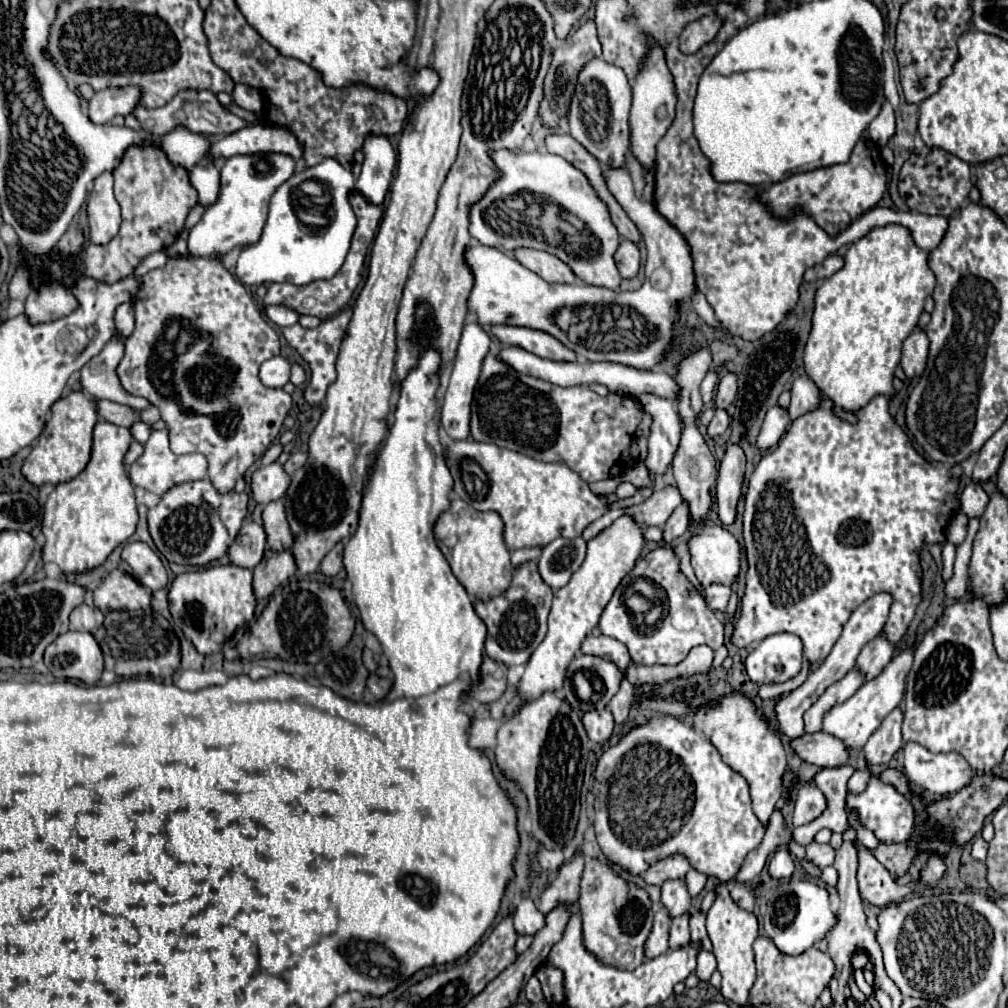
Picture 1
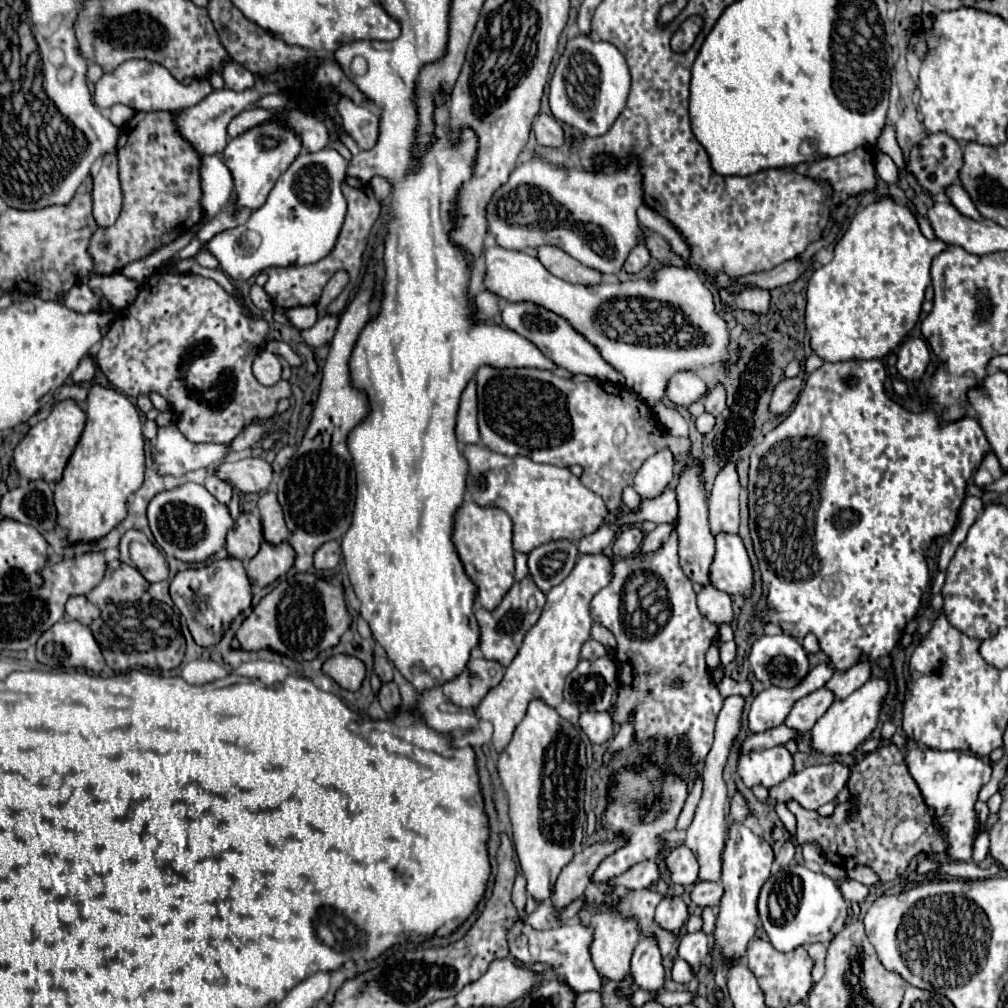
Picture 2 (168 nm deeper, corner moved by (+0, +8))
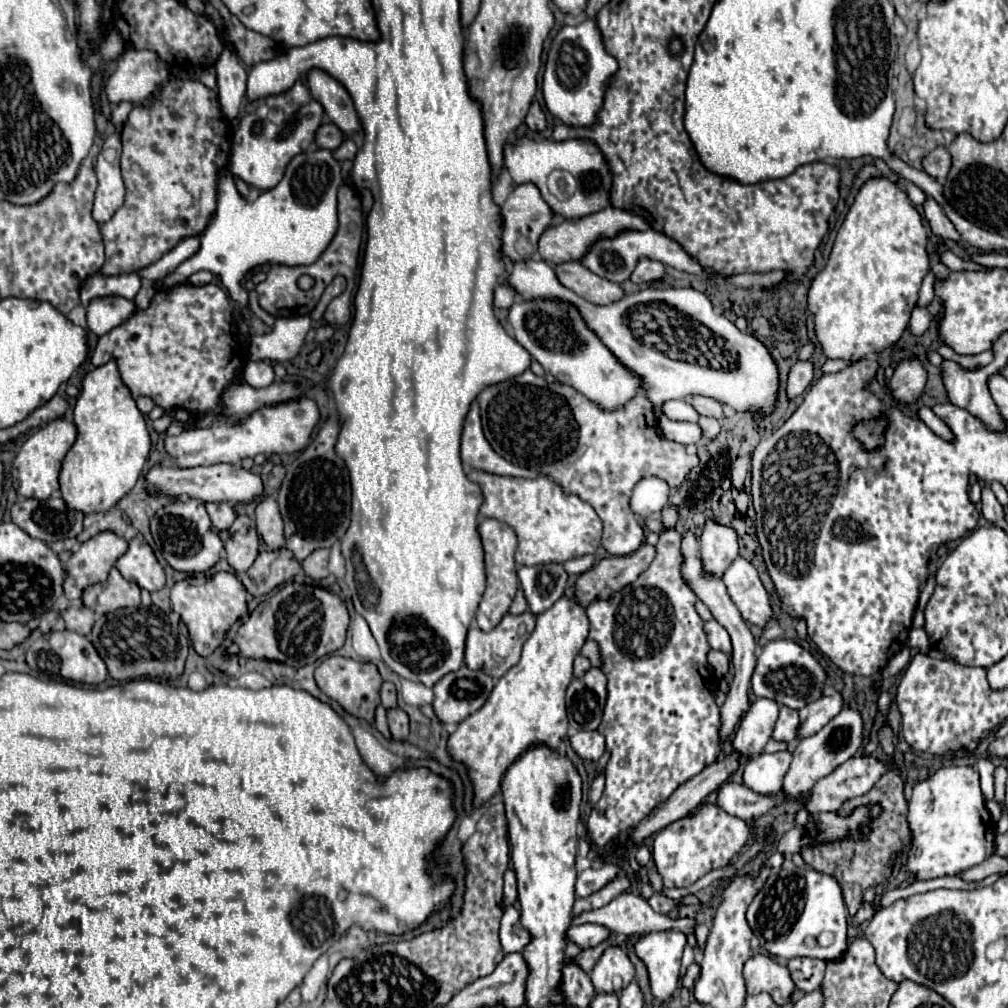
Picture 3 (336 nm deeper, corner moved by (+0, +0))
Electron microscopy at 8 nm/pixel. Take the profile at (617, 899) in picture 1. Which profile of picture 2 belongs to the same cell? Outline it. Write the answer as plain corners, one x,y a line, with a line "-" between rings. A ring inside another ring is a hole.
592,906
580,912
580,920
588,926
594,928
594,942
590,946
590,954
592,954
592,962
596,966
596,970
606,976
608,980
620,982
628,976
628,968
630,968
630,958
632,952
638,944
638,924
634,920
626,920
620,918
616,912
604,908
604,906

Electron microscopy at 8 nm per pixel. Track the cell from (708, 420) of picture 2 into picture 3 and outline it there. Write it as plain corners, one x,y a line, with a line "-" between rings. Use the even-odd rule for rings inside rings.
664,414
658,416
658,426
660,426
664,438
680,442
680,444
698,444
700,438
702,438
702,432
700,432
698,424
676,422
676,420
670,420

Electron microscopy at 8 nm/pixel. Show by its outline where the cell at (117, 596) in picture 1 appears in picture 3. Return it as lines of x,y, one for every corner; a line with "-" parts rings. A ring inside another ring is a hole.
112,568
108,580
104,584
86,588
82,600
94,612
108,614
116,608
140,606
140,588
136,582
128,582
116,568

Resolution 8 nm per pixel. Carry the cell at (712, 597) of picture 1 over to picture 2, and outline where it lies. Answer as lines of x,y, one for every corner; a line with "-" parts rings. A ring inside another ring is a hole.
708,586
698,594
698,610
704,618
708,618
716,626
732,624
734,620
730,596
726,592
716,590
714,586

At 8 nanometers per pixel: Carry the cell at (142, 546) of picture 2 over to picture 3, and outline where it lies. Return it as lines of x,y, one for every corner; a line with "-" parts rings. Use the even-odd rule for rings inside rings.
134,536
128,540
128,550
124,556
118,558
116,568
126,580
136,582
140,588
146,588
148,592
162,590
166,584
164,570
142,536

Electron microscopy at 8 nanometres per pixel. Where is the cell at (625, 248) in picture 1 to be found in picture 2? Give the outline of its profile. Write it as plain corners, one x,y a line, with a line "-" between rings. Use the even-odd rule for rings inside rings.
638,244
638,246
630,252
630,256
628,256
626,264
624,264
624,270
626,270
628,274
638,274
648,262
650,262
650,252
648,252
648,248
646,248
644,244

